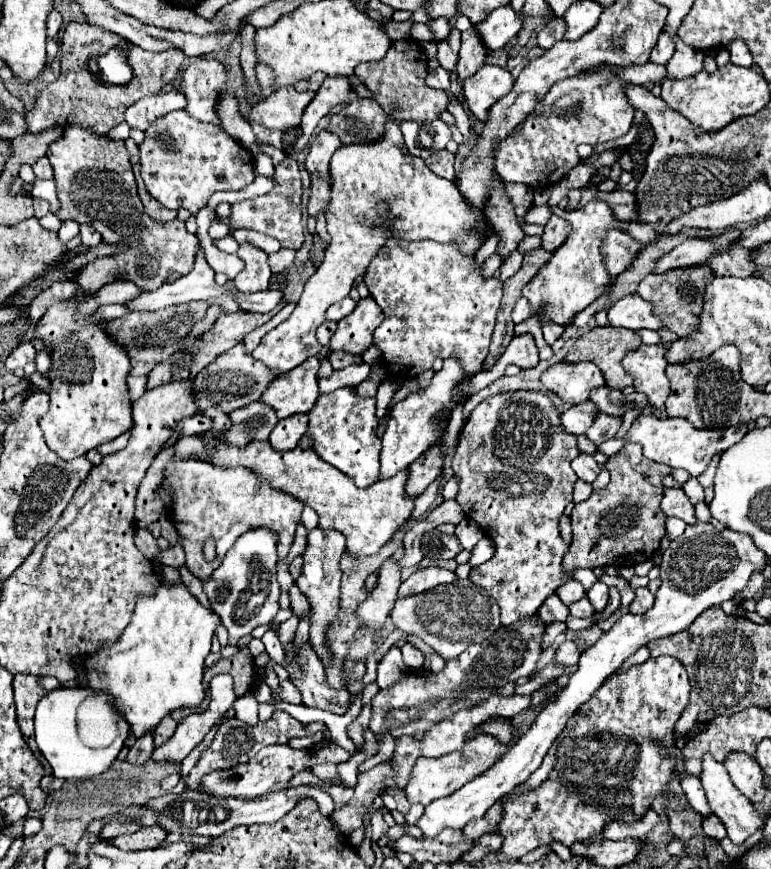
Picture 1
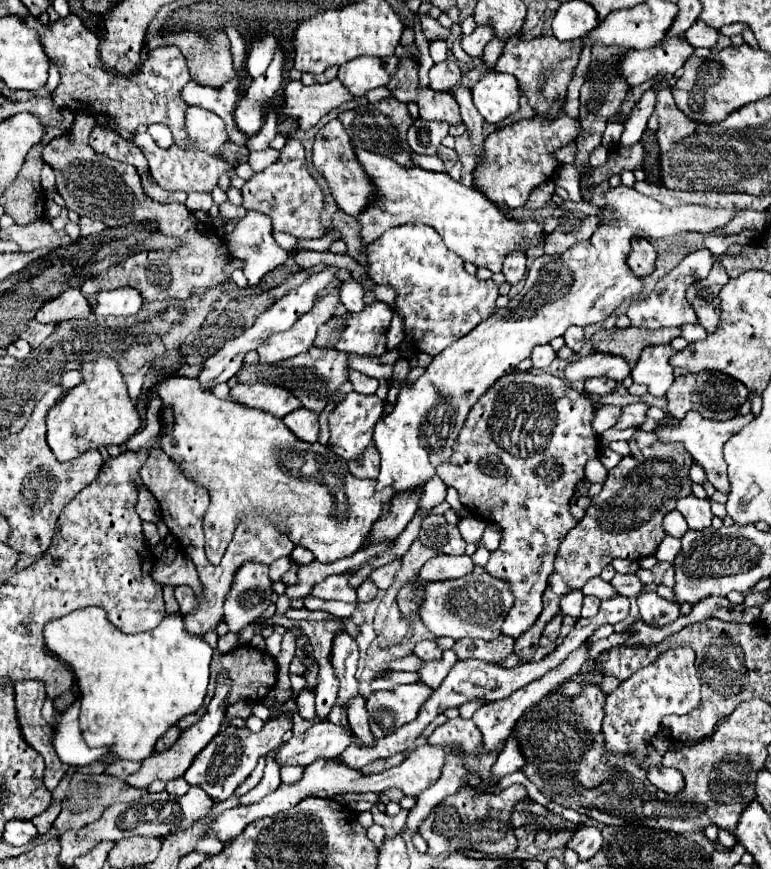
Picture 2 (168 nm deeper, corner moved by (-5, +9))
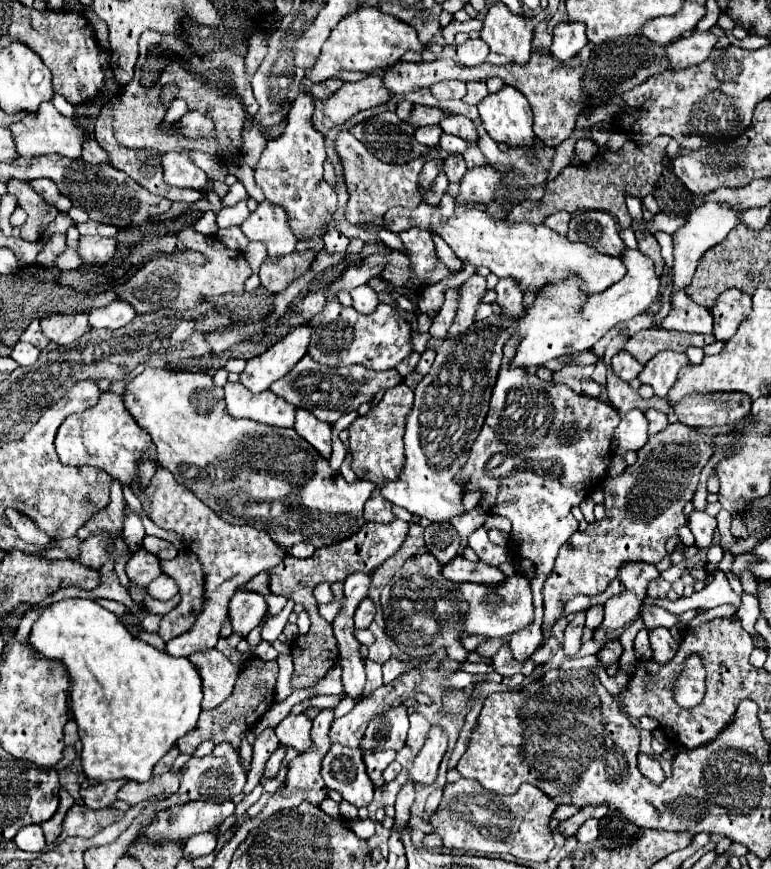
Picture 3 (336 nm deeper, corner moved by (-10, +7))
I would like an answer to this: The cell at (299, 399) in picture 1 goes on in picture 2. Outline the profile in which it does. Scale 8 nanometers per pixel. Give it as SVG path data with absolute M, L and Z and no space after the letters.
M237 382L229 390L229 396L231 396L231 402L237 402L247 408L259 408L259 410L271 412L275 418L283 418L289 412L301 408L301 402L295 396L291 396L291 392L273 384L257 382L251 386L251 384Z

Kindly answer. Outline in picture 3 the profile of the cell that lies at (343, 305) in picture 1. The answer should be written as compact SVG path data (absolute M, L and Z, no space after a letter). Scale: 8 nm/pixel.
M362 284L356 290L352 290L350 296L354 300L352 308L356 308L360 314L370 314L378 306L378 296L376 296L376 292L368 284Z

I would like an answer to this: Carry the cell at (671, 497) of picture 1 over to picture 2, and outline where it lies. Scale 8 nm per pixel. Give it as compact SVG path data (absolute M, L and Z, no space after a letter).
M693 494L687 496L687 498L681 498L677 500L677 510L683 514L683 518L687 520L687 526L691 530L705 530L711 526L711 506L709 506L709 500L699 500L695 498Z

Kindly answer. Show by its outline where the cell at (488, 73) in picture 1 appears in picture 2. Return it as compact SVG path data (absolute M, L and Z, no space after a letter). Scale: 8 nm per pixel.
M487 72L473 86L473 104L489 124L499 124L519 110L519 86L515 76Z

